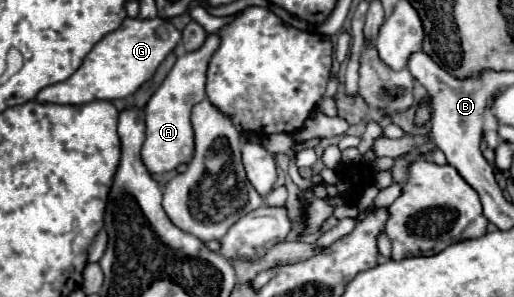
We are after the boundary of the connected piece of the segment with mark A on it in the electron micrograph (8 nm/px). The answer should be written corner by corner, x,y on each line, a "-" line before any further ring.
211,33
207,35
203,47
177,57
169,75
165,77
161,87
155,91
155,95
145,105
147,131
145,131
145,143
141,149
141,157
143,157
145,167
151,173
167,173
193,159
195,137
193,137
193,127
191,127
189,117
191,117
193,105
205,99
205,73
207,73
211,55
219,49
219,43
221,43
221,37
217,33

